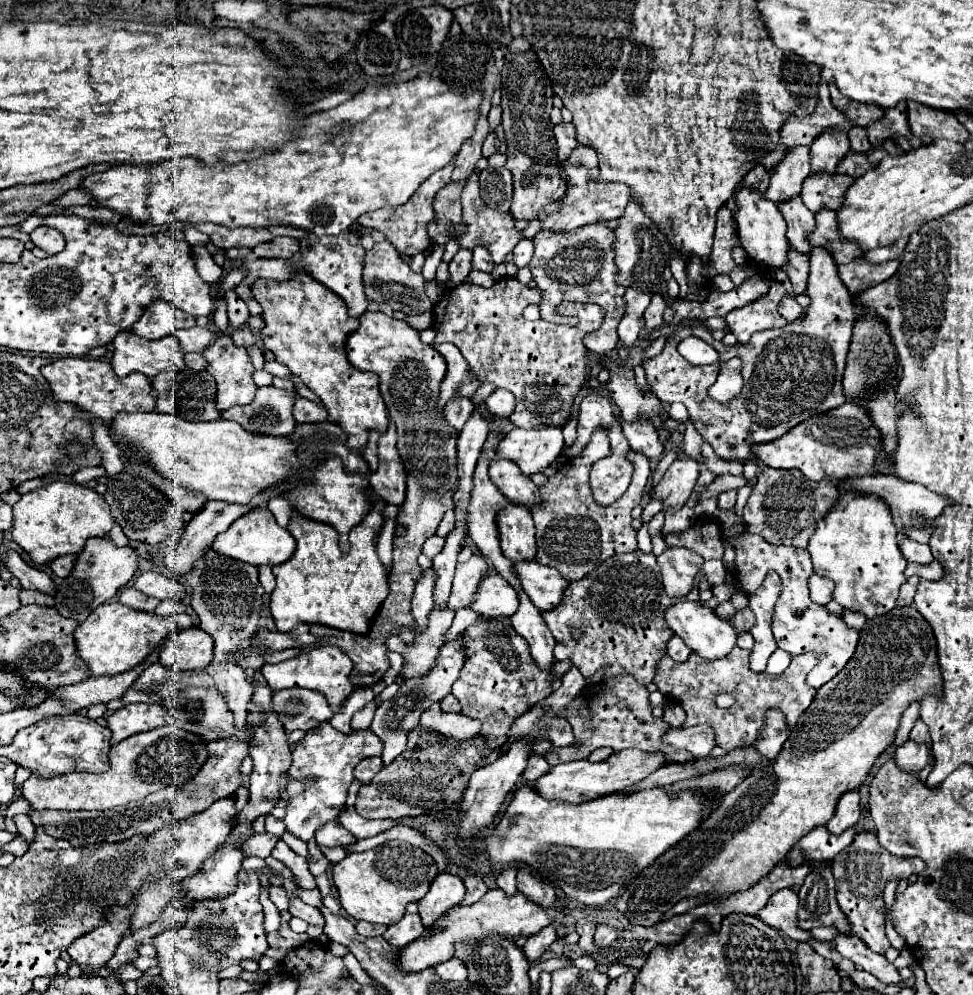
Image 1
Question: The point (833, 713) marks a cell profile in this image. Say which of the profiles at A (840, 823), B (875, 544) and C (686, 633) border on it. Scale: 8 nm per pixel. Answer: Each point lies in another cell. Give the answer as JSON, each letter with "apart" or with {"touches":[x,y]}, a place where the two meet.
{"A":{"touches":[838,799]},"B":{"touches":[882,614]},"C":"apart"}

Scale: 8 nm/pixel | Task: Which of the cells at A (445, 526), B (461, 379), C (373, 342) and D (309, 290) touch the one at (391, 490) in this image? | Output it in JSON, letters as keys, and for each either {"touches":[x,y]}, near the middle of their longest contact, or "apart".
{"A":"apart","B":"apart","C":{"touches":[400,457]},"D":{"touches":[387,426]}}

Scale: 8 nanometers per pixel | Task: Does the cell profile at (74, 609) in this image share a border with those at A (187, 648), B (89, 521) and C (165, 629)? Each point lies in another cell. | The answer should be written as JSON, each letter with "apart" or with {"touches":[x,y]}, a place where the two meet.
{"A":"apart","B":{"touches":[88,538]},"C":{"touches":[94,609]}}

